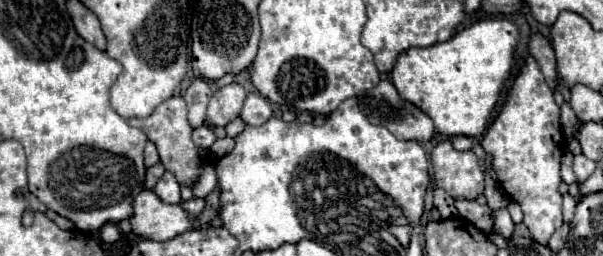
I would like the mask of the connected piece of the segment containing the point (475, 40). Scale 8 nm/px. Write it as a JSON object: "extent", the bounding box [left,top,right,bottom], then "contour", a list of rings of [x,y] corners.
{"extent":[392,19,520,138],"contour":[[[480,19],[458,30],[450,40],[444,40],[426,48],[410,48],[402,52],[392,70],[392,82],[404,100],[422,108],[422,112],[426,112],[434,120],[438,134],[480,138],[486,132],[486,124],[492,116],[492,110],[500,100],[504,82],[510,78],[510,72],[516,64],[518,40],[520,40],[520,32],[512,20]]]}

